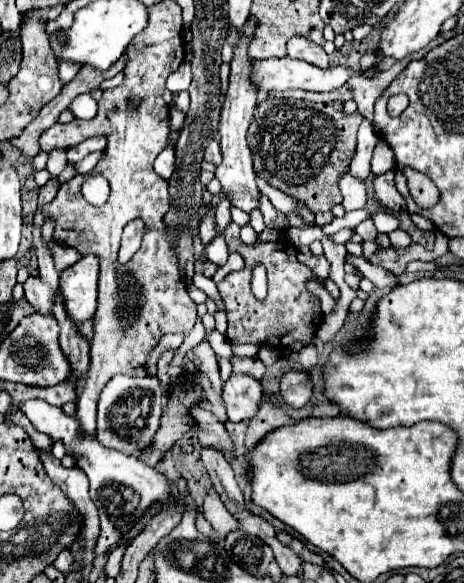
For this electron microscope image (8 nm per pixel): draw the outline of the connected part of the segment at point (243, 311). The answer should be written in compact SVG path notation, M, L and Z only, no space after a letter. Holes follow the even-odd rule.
M232 222L226 230L226 240L230 250L236 250L244 256L246 266L240 272L230 272L220 284L218 292L228 312L228 330L226 338L232 344L264 344L272 348L286 348L292 342L308 344L314 338L320 322L322 310L318 298L308 290L308 280L316 278L316 274L296 260L296 248L286 238L268 244L254 244L246 246L238 236L238 226ZM256 264L264 264L268 270L268 296L264 300L256 300L250 290L250 274Z

